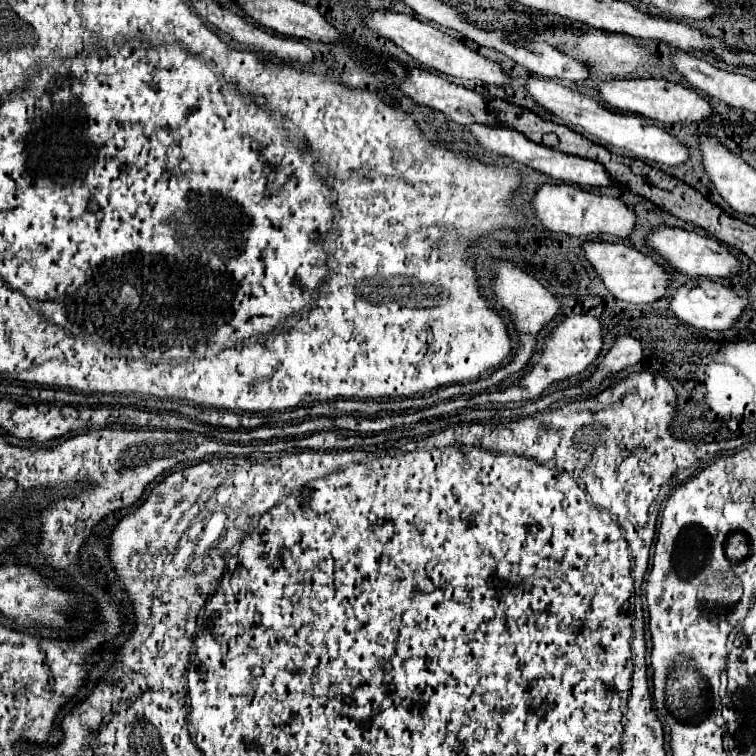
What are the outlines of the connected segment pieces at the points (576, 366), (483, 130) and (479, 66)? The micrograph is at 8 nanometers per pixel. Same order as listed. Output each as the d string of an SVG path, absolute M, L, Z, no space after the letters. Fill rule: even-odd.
M580 314L580 316L570 316L566 318L556 332L544 340L544 346L540 350L540 360L538 364L524 374L524 378L520 382L516 382L512 388L504 390L504 392L496 392L496 394L480 394L480 396L472 396L471 398L460 398L460 406L458 408L478 408L484 404L510 404L510 402L526 402L526 400L538 400L540 394L544 390L548 390L552 384L556 382L564 382L568 378L574 378L578 374L582 374L584 370L588 370L594 360L598 358L600 350L602 350L602 326L596 318Z
M472 124L472 134L474 138L488 150L492 152L498 152L502 156L508 156L512 158L514 162L518 164L526 164L526 166L532 166L534 170L540 170L556 180L562 180L562 182L574 182L578 186L594 186L594 188L608 188L608 186L616 186L616 182L612 182L610 174L606 172L606 168L600 164L600 162L594 162L590 158L580 158L580 156L572 156L572 154L566 154L566 152L560 152L556 148L550 148L550 146L540 146L540 144L534 144L530 142L528 138L524 138L524 134L512 130L512 128L488 128L488 126L482 126L482 124Z
M378 10L378 12L374 12L374 16L368 16L366 24L372 30L376 30L380 36L392 40L396 46L406 50L420 64L430 66L442 74L448 74L448 76L454 76L460 80L482 80L482 82L486 82L486 86L496 86L496 88L512 86L512 80L508 78L506 70L500 64L484 58L476 50L470 50L462 40L456 40L456 38L444 34L442 30L434 28L432 24L420 22L406 14L396 14L396 12L386 12L386 10Z

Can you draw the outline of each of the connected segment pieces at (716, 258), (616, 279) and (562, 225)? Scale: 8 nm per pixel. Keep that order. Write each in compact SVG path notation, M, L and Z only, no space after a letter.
M660 226L656 232L648 236L646 244L650 250L654 250L666 262L670 262L678 272L688 274L688 276L702 276L702 278L718 280L718 278L734 278L742 272L742 262L728 250L728 246L720 244L716 238L710 238L710 236L700 236L696 232Z
M588 242L588 244L584 244L582 250L586 252L586 258L592 262L596 272L604 280L606 288L618 300L624 300L630 304L652 304L666 296L672 276L652 256L642 254L640 250L636 250L628 244L608 244L608 242Z
M560 184L560 186L542 186L532 202L534 210L538 212L538 218L542 224L552 232L564 232L570 236L598 236L598 234L610 234L618 238L630 238L634 226L636 226L636 214L630 210L624 200L606 196L606 194L594 194L586 192L578 186Z

